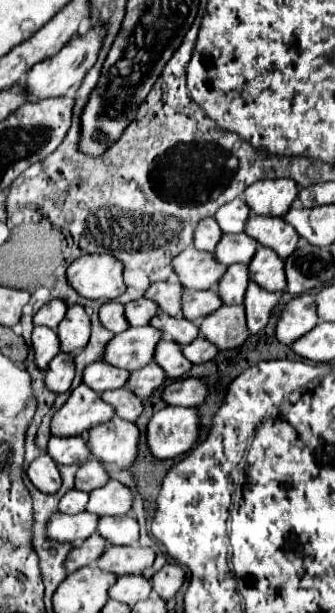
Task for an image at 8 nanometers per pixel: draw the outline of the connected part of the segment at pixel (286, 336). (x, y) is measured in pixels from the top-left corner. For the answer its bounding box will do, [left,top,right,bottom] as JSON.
[277,294,319,344]

